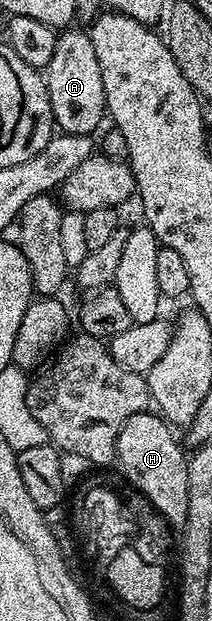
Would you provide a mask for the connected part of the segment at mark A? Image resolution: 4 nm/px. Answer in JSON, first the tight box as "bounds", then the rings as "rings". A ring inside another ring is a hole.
{"bounds":[45,30,107,136],"rings":[[[63,30],[57,38],[57,50],[46,66],[45,79],[51,103],[54,127],[68,136],[91,136],[105,120],[107,99],[101,82],[101,66],[93,50],[93,42],[86,31]]]}

